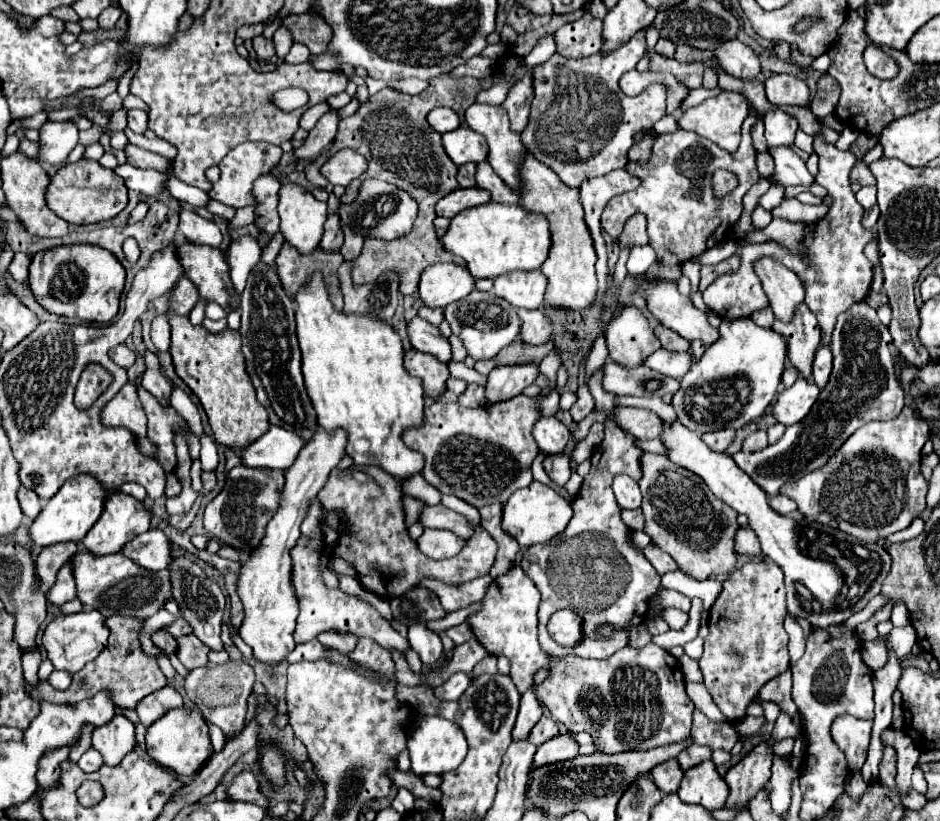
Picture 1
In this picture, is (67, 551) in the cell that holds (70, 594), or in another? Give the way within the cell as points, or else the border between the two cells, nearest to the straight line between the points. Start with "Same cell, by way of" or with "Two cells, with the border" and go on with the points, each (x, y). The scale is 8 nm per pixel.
Two cells, with the border (46, 595), (50, 593), (50, 588), (54, 586), (60, 568), (62, 568), (64, 564), (70, 562)

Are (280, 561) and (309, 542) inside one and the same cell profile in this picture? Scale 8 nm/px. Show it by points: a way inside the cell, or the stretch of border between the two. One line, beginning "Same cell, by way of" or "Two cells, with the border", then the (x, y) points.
Two cells, with the border (299, 613), (298, 597), (296, 596), (293, 583), (293, 558), (290, 552), (301, 536), (300, 528), (302, 522), (309, 514), (310, 506), (317, 499)

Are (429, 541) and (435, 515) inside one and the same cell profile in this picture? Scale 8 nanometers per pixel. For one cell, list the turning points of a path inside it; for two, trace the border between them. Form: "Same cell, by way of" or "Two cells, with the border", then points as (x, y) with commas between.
Two cells, with the border (425, 528), (451, 530), (460, 538), (465, 539)

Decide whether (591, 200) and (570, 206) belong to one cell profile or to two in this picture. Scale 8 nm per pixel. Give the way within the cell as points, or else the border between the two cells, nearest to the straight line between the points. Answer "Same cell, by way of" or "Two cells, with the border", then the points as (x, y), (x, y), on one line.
Two cells, with the border (579, 189), (580, 204), (584, 209), (584, 220), (593, 239), (593, 247), (597, 255), (597, 262), (595, 264), (597, 282)

